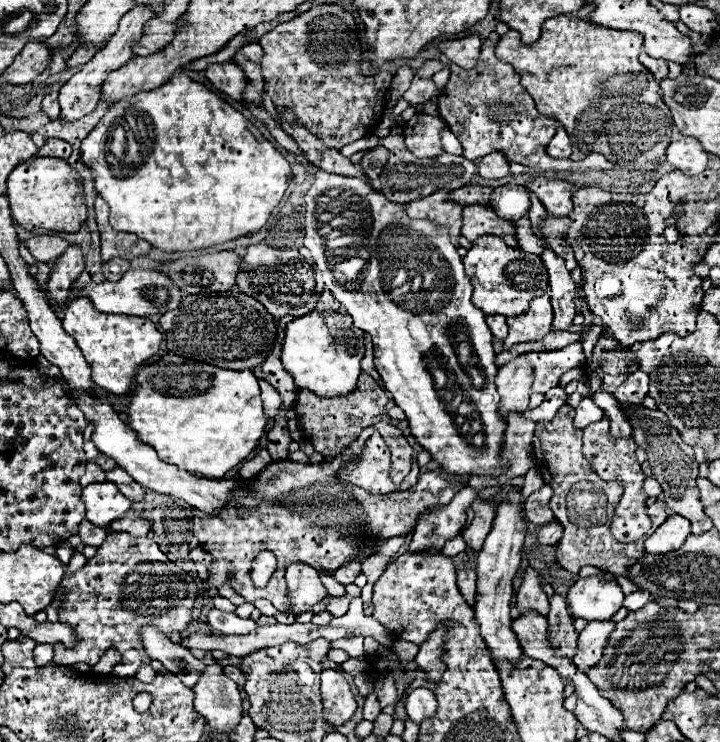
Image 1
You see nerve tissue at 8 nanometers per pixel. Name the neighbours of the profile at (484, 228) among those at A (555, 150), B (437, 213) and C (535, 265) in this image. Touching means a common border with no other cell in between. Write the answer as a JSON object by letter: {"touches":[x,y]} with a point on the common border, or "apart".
{"A":"apart","B":{"touches":[462,219]},"C":{"touches":[498,237]}}

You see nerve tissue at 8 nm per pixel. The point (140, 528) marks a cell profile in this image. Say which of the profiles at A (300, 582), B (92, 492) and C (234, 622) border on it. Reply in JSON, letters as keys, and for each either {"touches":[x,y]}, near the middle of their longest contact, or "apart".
{"A":"apart","B":{"touches":[117,519]},"C":"apart"}

